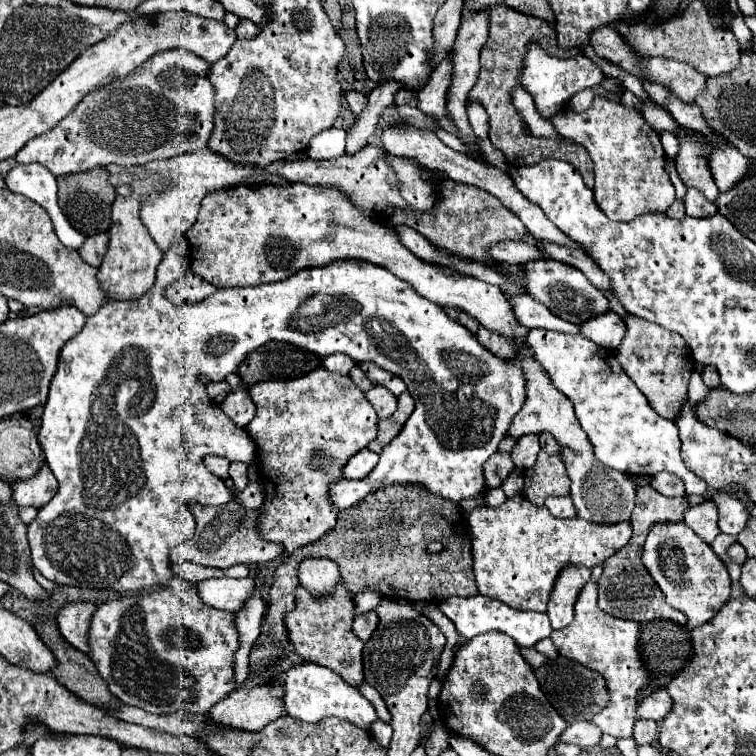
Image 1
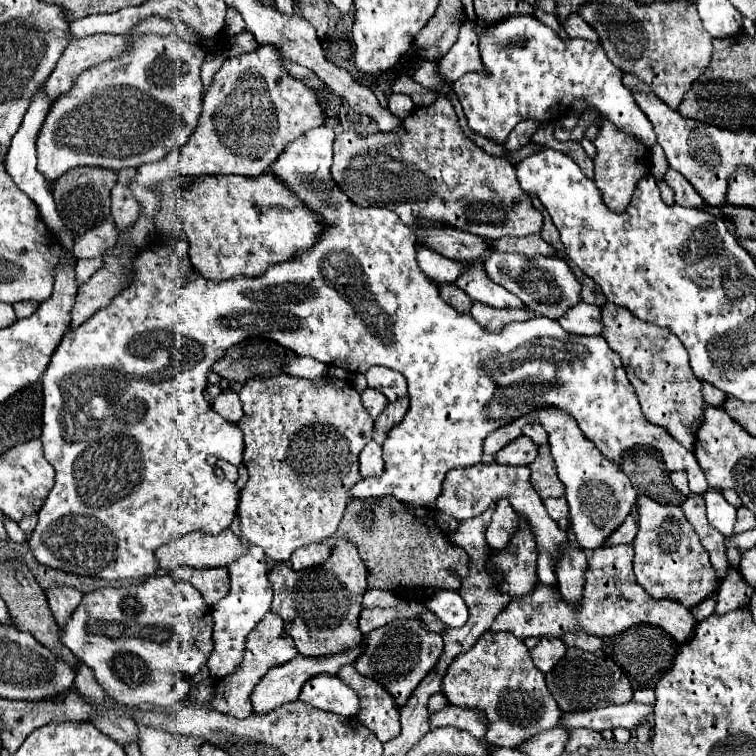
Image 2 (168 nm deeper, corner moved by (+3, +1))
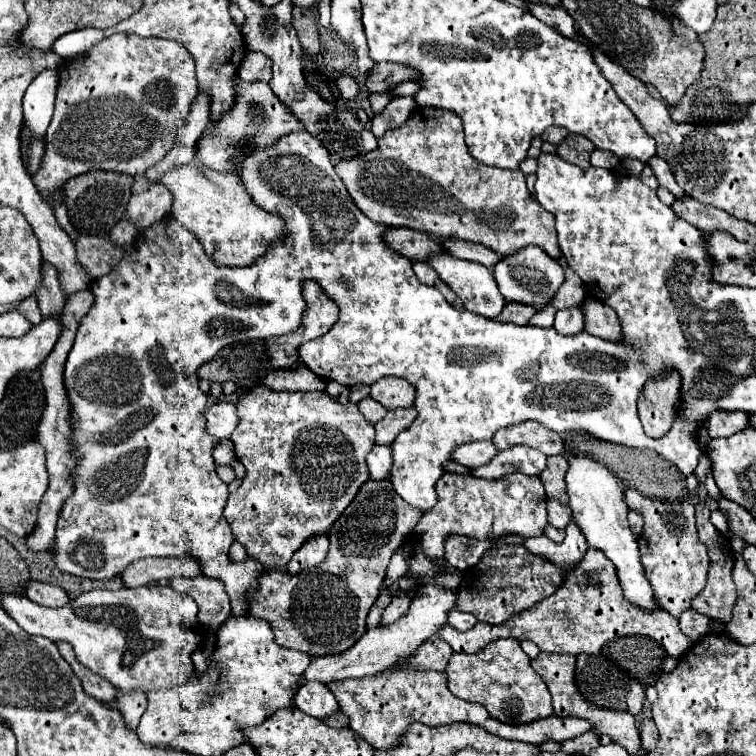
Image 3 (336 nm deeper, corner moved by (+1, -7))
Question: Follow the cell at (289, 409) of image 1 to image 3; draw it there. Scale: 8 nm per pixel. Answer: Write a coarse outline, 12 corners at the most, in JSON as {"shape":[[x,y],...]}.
{"shape":[[250,389],[224,517],[284,569],[368,481],[374,425],[326,391]]}

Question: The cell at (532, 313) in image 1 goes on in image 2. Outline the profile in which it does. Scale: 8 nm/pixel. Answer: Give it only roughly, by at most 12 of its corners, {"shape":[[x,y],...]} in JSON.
{"shape":[[480,261],[456,281],[474,301],[496,309],[526,307],[488,279]]}

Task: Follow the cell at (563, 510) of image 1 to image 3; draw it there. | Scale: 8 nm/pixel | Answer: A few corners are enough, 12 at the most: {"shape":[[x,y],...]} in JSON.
{"shape":[[548,499],[548,523],[564,529],[572,521],[568,505]]}

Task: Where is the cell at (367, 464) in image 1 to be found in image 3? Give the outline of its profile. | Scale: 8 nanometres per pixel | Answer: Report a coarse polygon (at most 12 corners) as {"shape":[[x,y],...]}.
{"shape":[[374,445],[368,459],[370,479],[386,479],[392,449]]}

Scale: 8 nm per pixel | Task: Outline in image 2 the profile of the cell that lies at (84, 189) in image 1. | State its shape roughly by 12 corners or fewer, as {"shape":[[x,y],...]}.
{"shape":[[76,167],[52,187],[76,235],[110,219],[116,171]]}

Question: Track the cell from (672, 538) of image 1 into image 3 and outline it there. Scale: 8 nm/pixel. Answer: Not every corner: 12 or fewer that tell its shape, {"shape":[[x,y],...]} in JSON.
{"shape":[[624,489],[644,515],[642,565],[676,619],[704,589],[710,559],[694,505]]}

